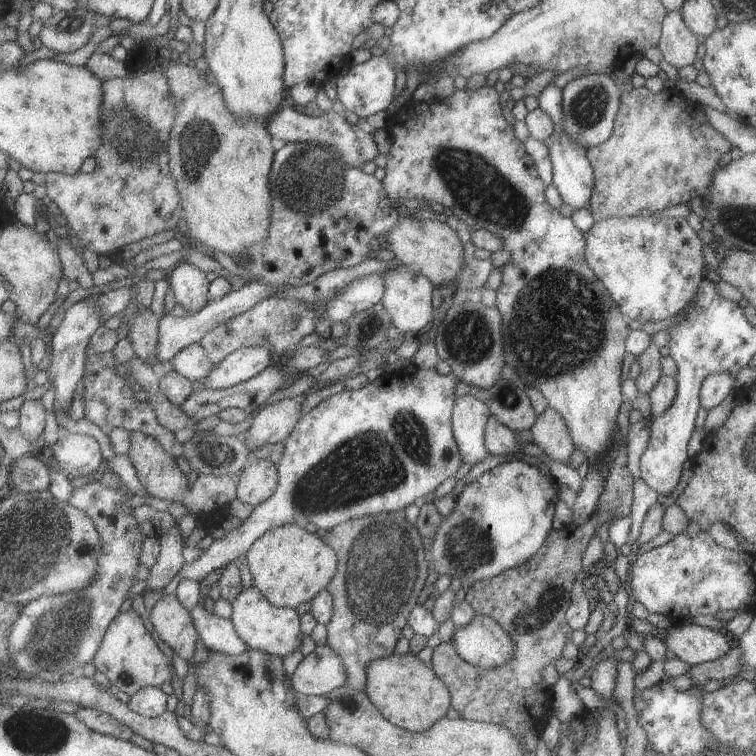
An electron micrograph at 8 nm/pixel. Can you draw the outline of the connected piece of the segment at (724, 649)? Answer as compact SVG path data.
M678 624L667 630L668 635L663 642L670 648L676 657L689 666L700 665L724 657L731 650L728 644L729 635L724 631L710 630L697 625Z

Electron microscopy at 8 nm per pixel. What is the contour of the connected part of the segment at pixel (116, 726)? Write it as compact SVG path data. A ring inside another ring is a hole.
M80 707L80 710L78 710L75 715L76 718L88 726L90 730L124 741L133 742L136 746L146 749L148 752L154 752L154 742L150 742L150 740L146 740L143 736L136 734L129 726L116 720L114 716L84 707Z

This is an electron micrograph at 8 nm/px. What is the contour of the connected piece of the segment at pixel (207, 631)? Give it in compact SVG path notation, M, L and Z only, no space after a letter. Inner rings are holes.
M200 603L196 604L189 613L193 618L199 638L202 639L209 652L222 652L228 656L238 656L246 652L247 646L238 636L230 619L220 618L208 612Z

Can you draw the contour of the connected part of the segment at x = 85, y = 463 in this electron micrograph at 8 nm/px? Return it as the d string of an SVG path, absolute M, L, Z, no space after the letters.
M63 431L49 450L70 479L96 473L104 460L98 440L89 435Z

